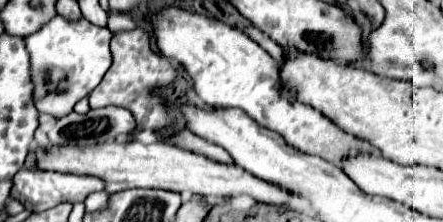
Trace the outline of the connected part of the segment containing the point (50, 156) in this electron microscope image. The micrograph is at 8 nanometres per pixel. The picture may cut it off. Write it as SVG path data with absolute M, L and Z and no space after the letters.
M137 140L127 142L127 144L105 142L105 144L95 144L93 148L85 148L85 150L61 148L59 152L51 148L45 152L43 158L39 158L37 168L99 176L107 182L105 190L111 194L129 190L129 188L161 188L161 190L169 190L177 194L197 194L197 196L217 198L217 200L247 194L257 202L275 204L275 206L289 206L289 202L295 198L295 194L281 188L279 184L265 182L237 164L215 162L203 154L179 148L169 142L153 142L153 144L141 144Z

